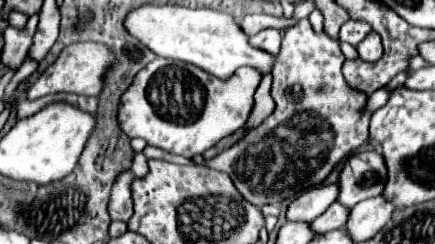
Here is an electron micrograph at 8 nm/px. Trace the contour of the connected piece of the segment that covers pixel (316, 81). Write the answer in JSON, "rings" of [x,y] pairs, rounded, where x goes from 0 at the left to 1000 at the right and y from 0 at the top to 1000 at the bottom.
{"rings":[[[706,74],[660,115],[628,279],[632,459],[476,680],[522,705],[554,803],[586,844],[669,820],[692,770],[743,746],[775,664],[848,566],[853,467],[830,459],[844,385],[798,352],[784,303],[789,246],[779,164],[724,131]]]}

